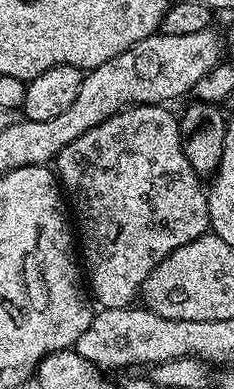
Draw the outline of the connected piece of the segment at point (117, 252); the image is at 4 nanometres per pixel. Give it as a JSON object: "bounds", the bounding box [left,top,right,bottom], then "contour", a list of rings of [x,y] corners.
{"bounds":[56,105,210,309],"contour":[[[131,105],[128,109],[121,109],[116,115],[104,119],[104,123],[92,127],[92,131],[84,131],[80,139],[68,143],[68,147],[64,147],[64,151],[60,151],[56,158],[56,176],[68,198],[68,205],[72,210],[73,220],[76,222],[76,237],[80,242],[80,261],[84,266],[84,277],[88,282],[88,289],[93,300],[104,309],[131,308],[139,300],[142,285],[148,279],[148,275],[152,275],[156,266],[168,255],[172,255],[176,247],[184,247],[192,243],[192,239],[204,235],[210,229],[210,212],[206,202],[208,193],[204,188],[203,178],[199,177],[196,171],[192,171],[192,163],[188,163],[188,155],[184,155],[178,117],[170,114],[168,110],[166,105]]]}

